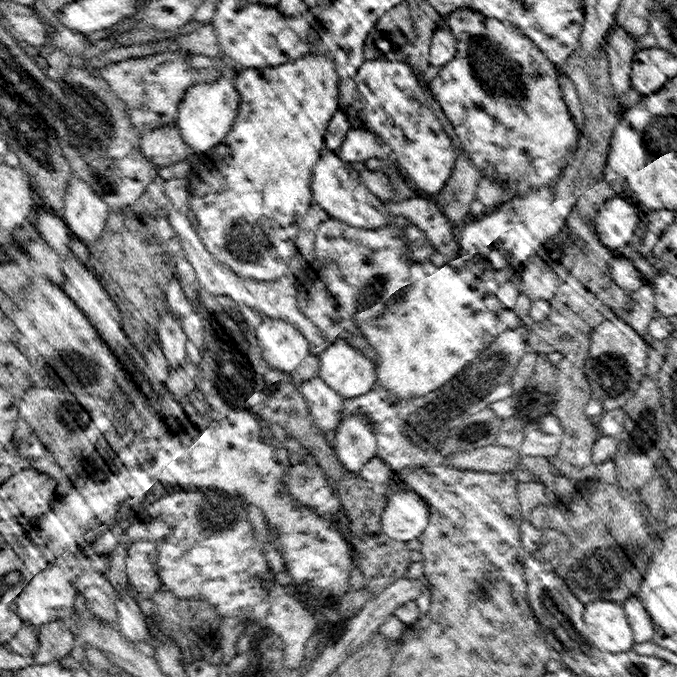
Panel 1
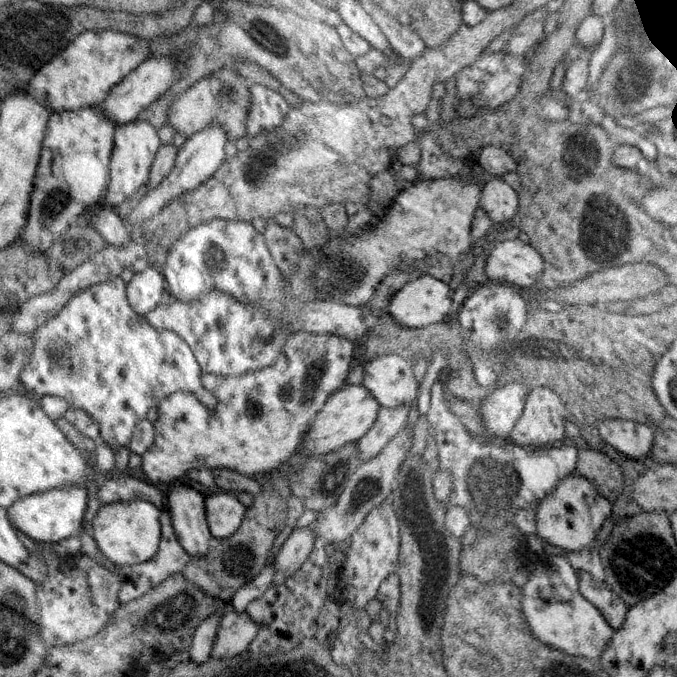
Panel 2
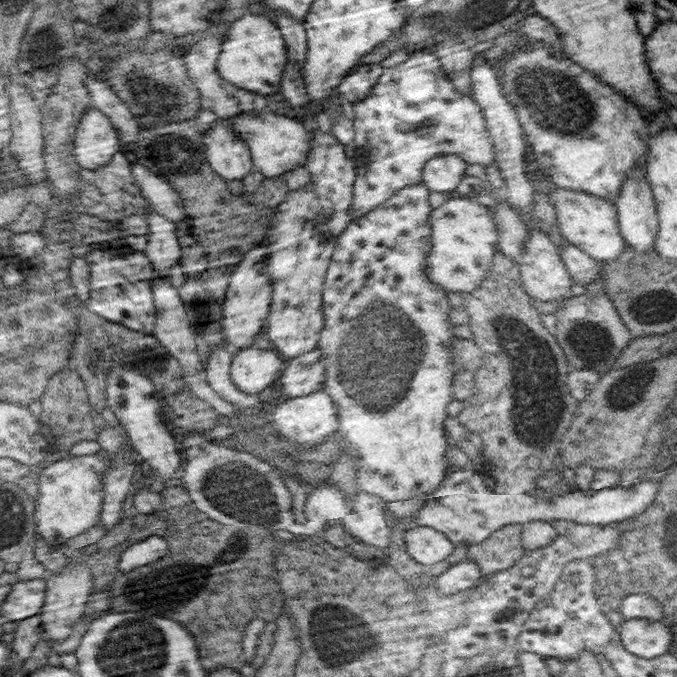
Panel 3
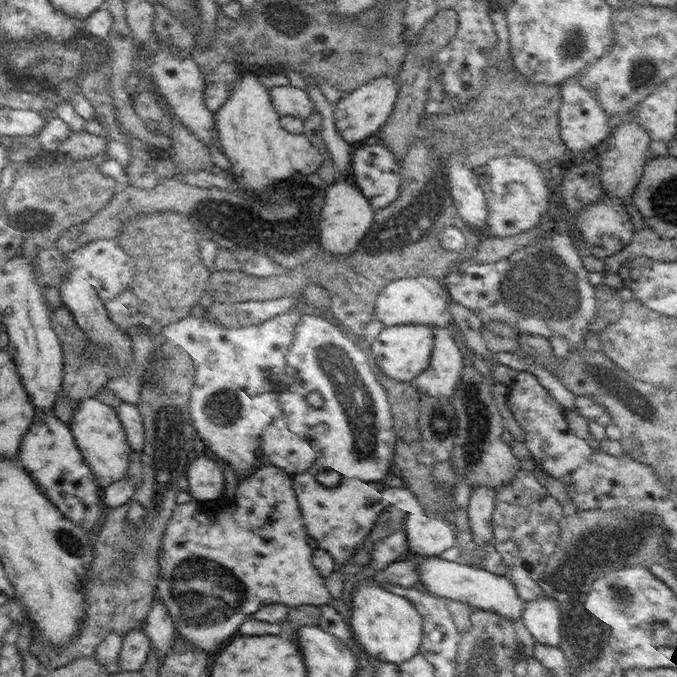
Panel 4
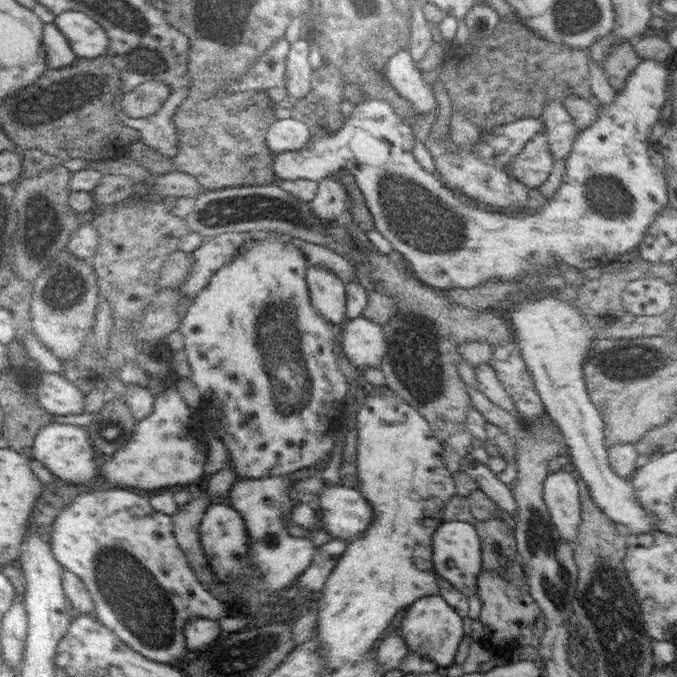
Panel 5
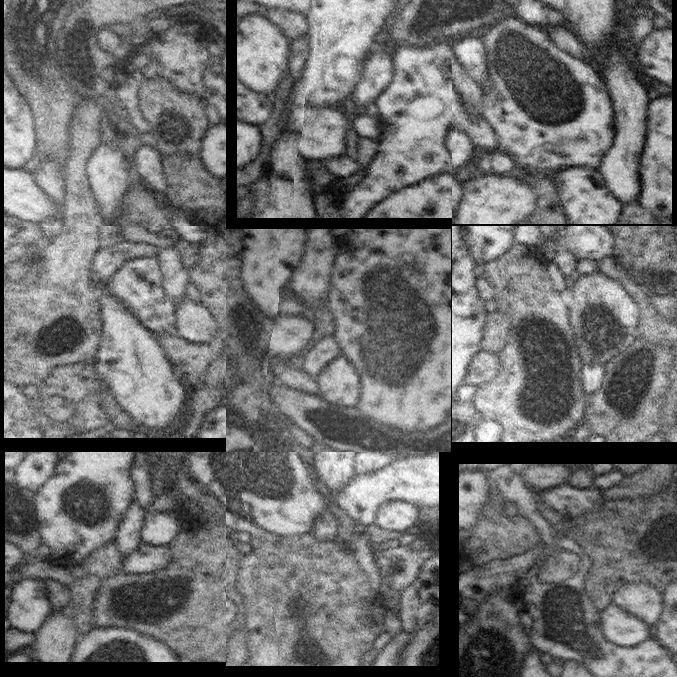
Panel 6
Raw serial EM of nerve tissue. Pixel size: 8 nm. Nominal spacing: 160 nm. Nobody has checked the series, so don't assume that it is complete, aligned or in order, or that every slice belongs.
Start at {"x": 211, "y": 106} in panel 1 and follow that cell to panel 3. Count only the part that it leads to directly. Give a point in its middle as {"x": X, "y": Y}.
{"x": 228, "y": 156}

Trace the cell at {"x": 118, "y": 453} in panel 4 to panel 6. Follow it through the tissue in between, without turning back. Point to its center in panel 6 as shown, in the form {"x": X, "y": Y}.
{"x": 588, "y": 204}

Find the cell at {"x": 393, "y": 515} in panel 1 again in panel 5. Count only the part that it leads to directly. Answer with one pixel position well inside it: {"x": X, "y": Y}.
{"x": 284, "y": 134}

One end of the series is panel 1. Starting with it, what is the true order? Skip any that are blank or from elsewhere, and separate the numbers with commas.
1, 5, 6, 3, 2, 4

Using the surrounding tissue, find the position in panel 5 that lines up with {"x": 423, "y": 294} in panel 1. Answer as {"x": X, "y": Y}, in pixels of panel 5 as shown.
{"x": 265, "y": 382}

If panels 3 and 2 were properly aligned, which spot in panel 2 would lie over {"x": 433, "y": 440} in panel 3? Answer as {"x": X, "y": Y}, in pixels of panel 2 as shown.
{"x": 392, "y": 214}

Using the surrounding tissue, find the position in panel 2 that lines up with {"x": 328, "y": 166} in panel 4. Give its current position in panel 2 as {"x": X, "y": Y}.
{"x": 471, "y": 258}

